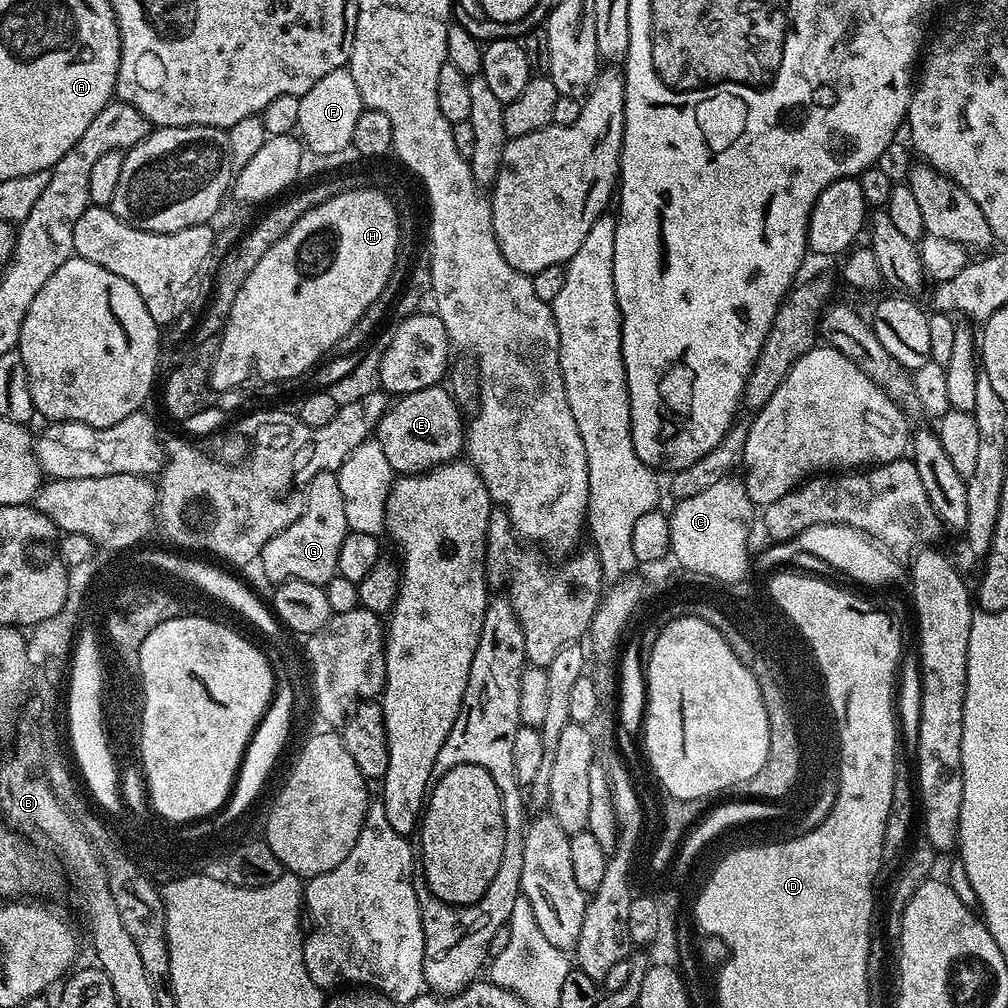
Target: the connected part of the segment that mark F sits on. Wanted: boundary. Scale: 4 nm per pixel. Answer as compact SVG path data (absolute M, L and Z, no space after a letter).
M347 67L334 70L326 74L298 102L298 129L299 139L303 147L308 148L316 156L336 156L345 147L351 145L354 138L354 125L365 110L362 94L358 94L358 86L354 86L354 78Z

